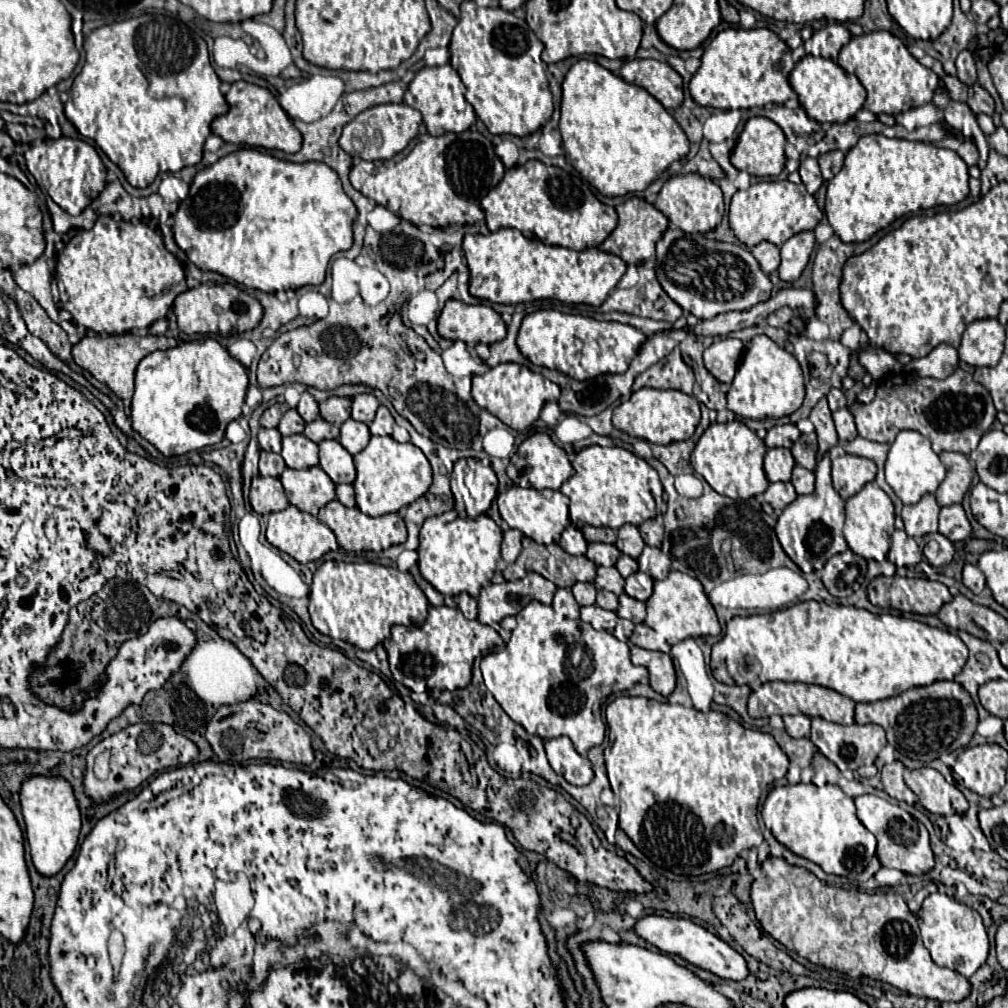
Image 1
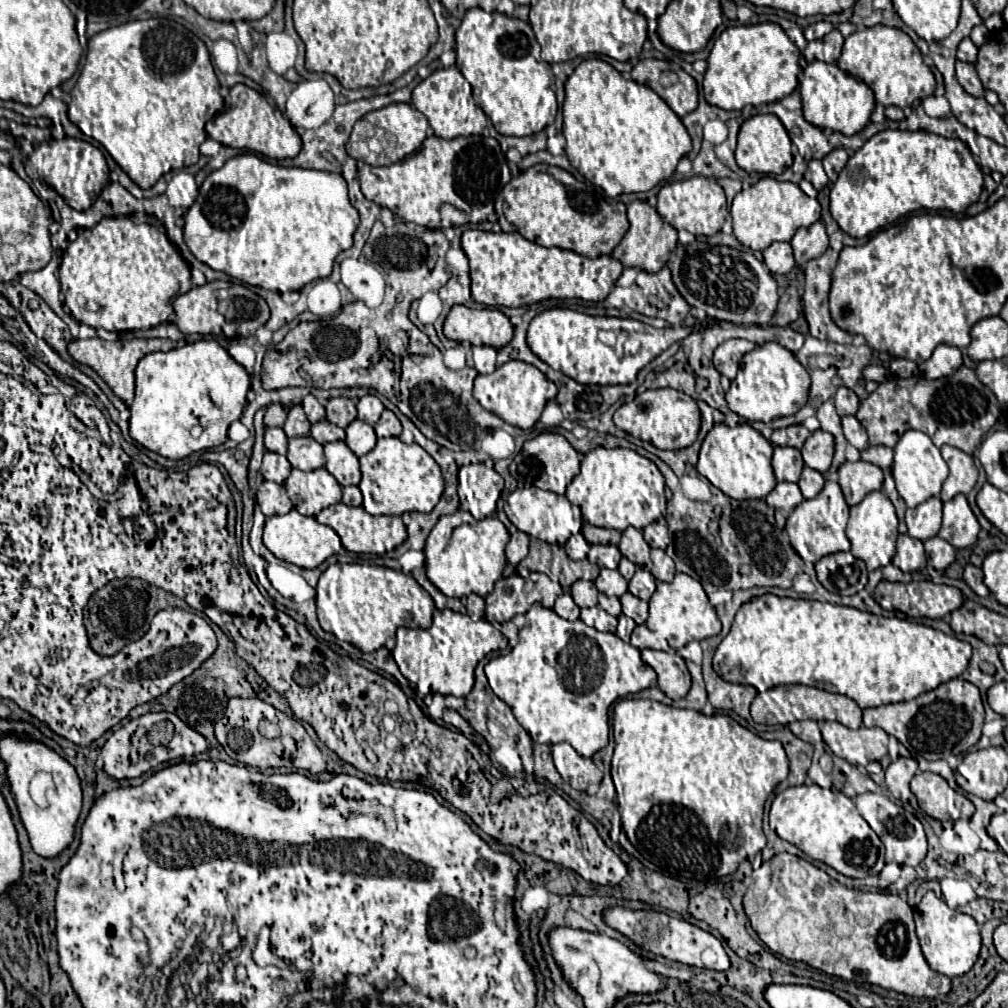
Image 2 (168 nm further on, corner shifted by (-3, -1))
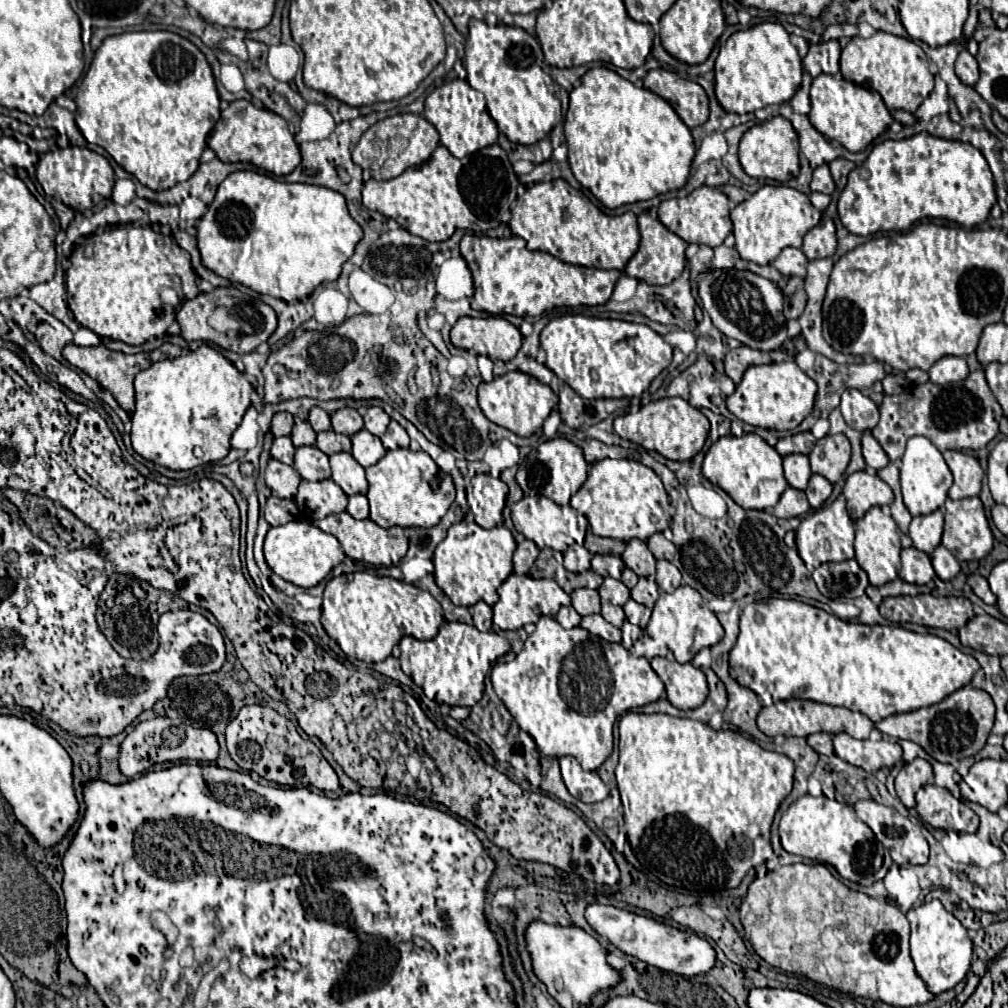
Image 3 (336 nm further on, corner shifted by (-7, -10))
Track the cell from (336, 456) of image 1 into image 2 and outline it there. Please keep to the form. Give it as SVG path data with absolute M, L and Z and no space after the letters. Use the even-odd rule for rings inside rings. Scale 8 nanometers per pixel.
M345 442L325 444L325 458L327 458L325 468L335 476L335 480L337 480L341 486L359 484L359 480L361 480L359 460L357 460L357 456L349 450L349 446L347 446Z

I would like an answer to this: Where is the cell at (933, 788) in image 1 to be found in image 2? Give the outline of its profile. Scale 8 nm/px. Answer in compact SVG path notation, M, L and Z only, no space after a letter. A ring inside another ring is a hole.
M917 772L911 780L911 792L917 796L919 808L941 822L970 819L975 812L966 795L953 790L947 780L935 772Z

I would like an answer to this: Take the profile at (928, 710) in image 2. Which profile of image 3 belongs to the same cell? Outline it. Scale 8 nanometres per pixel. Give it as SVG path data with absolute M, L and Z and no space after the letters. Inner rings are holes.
M965 685L937 705L923 707L923 709L909 711L909 713L891 715L891 717L875 723L875 727L877 727L877 731L881 731L887 737L915 741L927 751L929 757L933 757L941 763L955 765L961 759L971 757L983 749L983 745L991 733L993 721L995 721L995 705L993 705L991 695L987 691Z

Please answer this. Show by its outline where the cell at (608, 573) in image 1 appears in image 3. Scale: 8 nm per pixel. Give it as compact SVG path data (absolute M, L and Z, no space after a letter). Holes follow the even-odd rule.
M605 577L603 585L599 587L599 595L601 595L603 601L609 601L613 605L625 605L629 601L629 597L631 597L629 589L621 581L617 581L613 577Z

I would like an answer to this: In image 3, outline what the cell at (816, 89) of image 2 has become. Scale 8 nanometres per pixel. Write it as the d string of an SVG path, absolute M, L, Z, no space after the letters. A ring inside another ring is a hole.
M819 75L811 85L809 121L825 137L839 141L847 151L857 153L877 139L893 123L893 117L877 91L869 91L837 75Z

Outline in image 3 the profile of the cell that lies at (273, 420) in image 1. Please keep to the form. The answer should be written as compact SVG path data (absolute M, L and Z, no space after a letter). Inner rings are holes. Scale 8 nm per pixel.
M275 413L273 421L271 421L271 433L275 437L281 435L291 435L293 431L293 415L291 413Z

